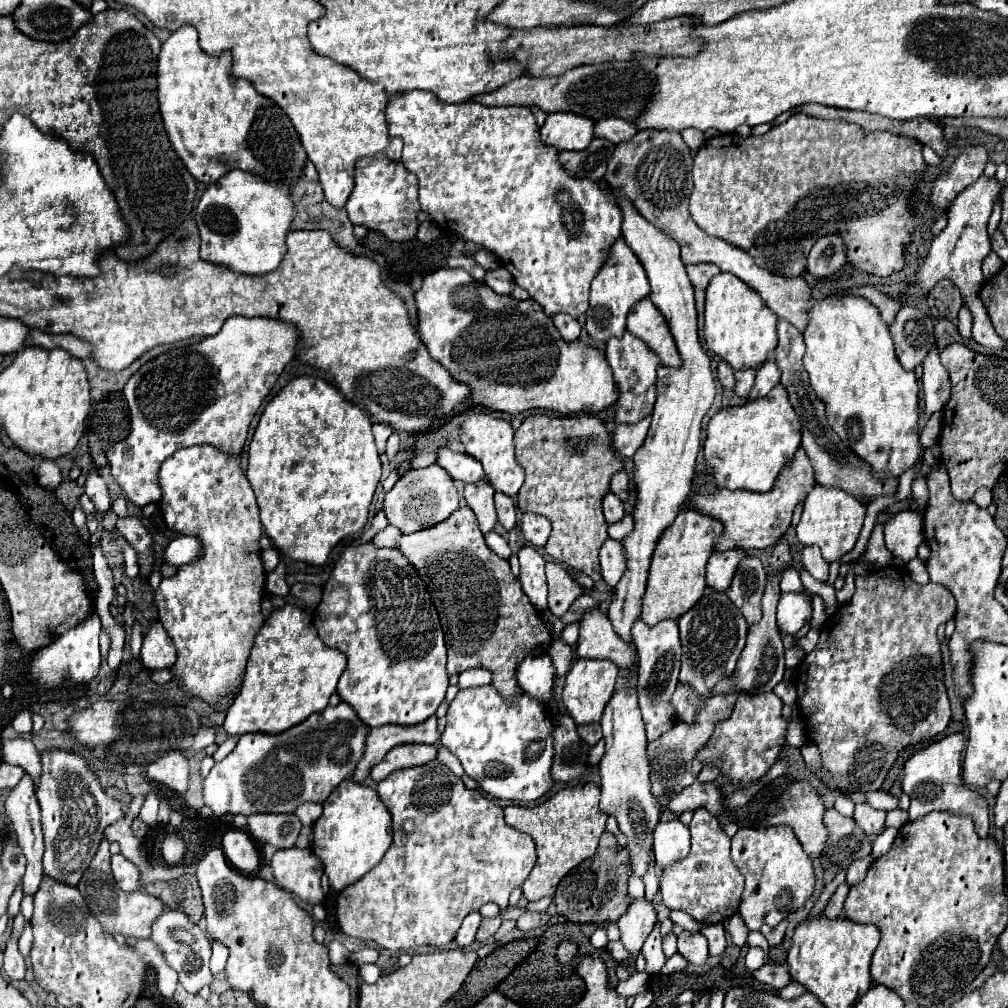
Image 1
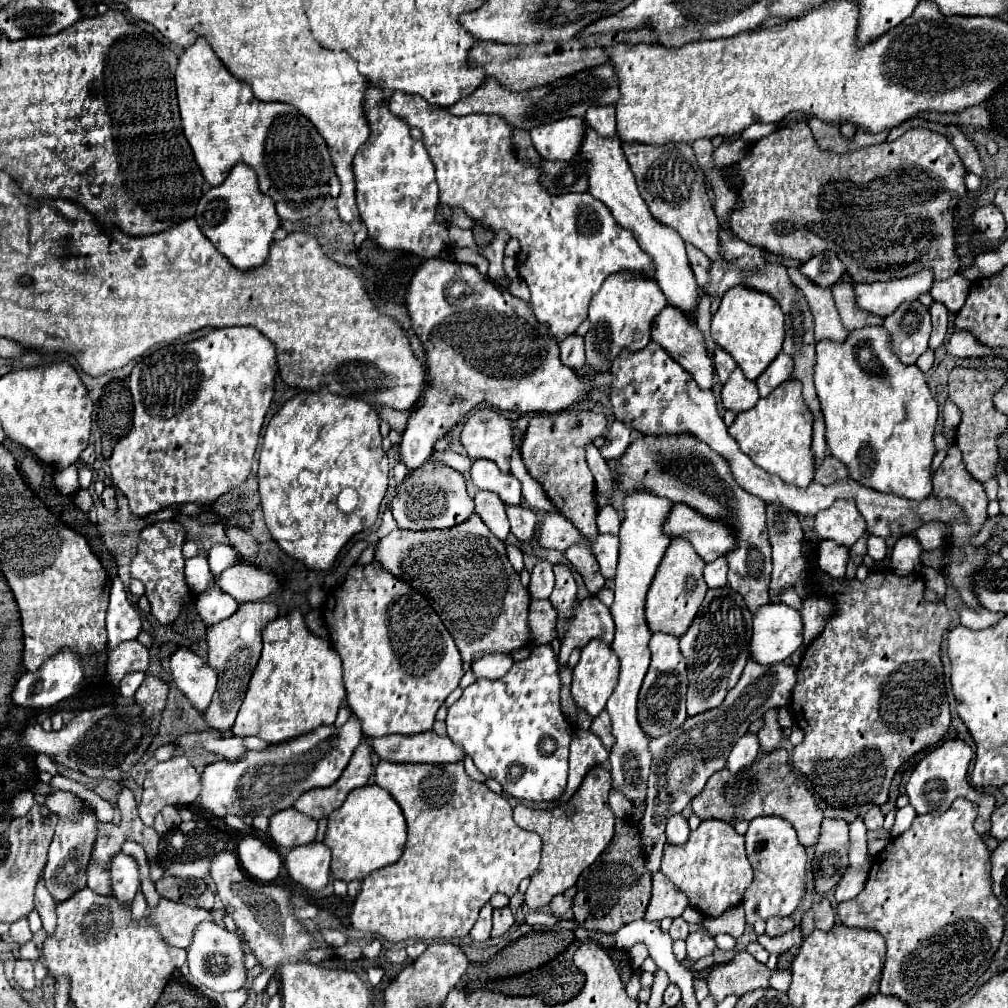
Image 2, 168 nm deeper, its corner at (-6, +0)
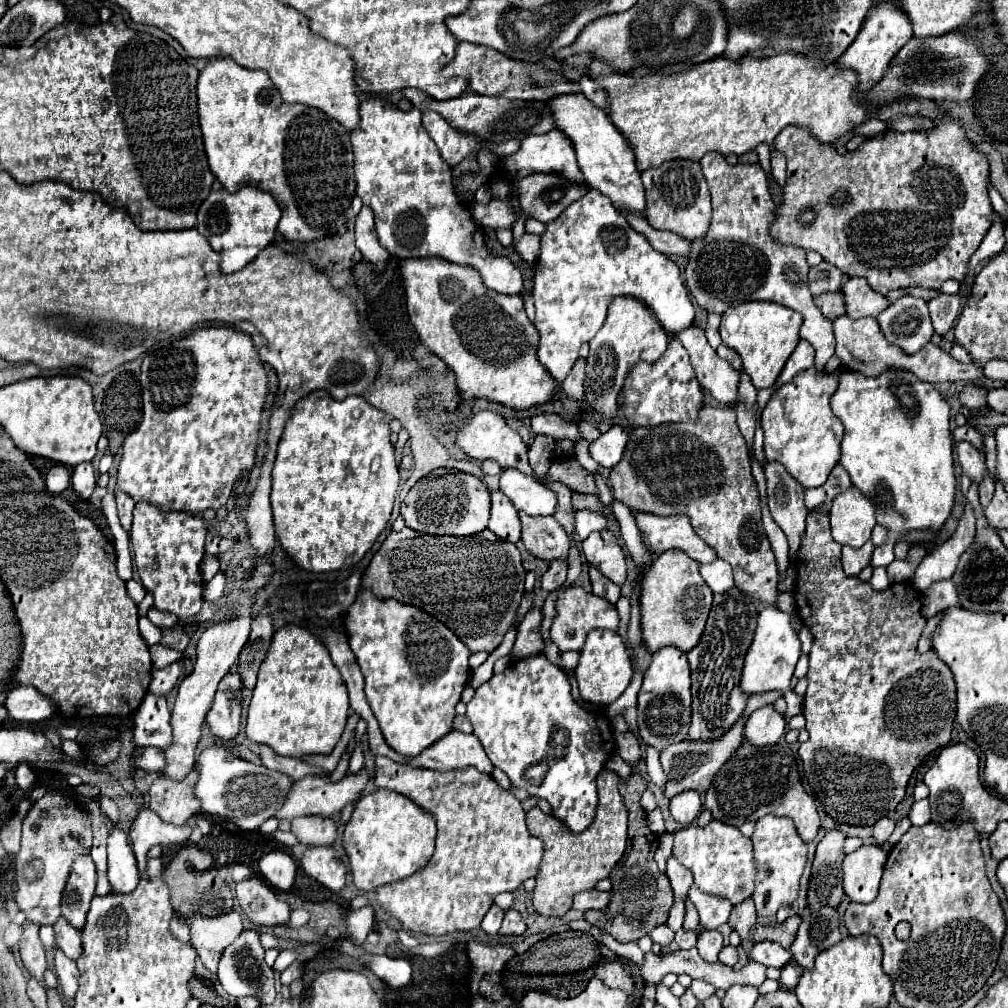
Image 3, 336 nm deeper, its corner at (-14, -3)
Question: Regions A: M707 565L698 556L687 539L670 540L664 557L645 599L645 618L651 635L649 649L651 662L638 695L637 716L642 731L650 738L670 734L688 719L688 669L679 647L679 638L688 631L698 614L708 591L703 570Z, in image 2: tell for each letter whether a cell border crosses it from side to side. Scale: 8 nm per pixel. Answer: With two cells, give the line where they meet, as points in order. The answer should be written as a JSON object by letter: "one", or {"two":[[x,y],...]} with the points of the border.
{"A":{"two":[[653,634],[659,631],[668,632],[678,638]]}}

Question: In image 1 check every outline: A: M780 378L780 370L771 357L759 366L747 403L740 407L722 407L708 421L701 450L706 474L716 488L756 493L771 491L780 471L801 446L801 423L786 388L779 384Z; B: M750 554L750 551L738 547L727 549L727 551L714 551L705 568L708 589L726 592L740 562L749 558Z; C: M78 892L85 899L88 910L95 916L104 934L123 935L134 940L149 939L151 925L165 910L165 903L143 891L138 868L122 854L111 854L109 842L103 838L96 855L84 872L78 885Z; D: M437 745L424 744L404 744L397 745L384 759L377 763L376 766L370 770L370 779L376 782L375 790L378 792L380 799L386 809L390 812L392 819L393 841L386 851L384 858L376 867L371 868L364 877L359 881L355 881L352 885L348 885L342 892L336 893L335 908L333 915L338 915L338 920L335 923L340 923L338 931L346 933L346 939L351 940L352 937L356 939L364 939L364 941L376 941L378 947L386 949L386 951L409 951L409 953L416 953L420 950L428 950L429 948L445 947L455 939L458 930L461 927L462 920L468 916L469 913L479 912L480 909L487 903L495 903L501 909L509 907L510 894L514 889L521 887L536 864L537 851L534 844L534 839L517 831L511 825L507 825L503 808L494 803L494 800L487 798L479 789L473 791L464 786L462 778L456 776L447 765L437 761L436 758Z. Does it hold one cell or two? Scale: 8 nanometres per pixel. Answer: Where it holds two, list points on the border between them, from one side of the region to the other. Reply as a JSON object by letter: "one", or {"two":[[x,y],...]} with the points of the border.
{"A":{"two":[[778,384],[763,396],[748,400]]},"B":"one","C":{"two":[[111,854],[110,872],[116,885],[125,891],[141,889]]},"D":{"two":[[434,759],[417,766],[394,770],[376,783]]}}

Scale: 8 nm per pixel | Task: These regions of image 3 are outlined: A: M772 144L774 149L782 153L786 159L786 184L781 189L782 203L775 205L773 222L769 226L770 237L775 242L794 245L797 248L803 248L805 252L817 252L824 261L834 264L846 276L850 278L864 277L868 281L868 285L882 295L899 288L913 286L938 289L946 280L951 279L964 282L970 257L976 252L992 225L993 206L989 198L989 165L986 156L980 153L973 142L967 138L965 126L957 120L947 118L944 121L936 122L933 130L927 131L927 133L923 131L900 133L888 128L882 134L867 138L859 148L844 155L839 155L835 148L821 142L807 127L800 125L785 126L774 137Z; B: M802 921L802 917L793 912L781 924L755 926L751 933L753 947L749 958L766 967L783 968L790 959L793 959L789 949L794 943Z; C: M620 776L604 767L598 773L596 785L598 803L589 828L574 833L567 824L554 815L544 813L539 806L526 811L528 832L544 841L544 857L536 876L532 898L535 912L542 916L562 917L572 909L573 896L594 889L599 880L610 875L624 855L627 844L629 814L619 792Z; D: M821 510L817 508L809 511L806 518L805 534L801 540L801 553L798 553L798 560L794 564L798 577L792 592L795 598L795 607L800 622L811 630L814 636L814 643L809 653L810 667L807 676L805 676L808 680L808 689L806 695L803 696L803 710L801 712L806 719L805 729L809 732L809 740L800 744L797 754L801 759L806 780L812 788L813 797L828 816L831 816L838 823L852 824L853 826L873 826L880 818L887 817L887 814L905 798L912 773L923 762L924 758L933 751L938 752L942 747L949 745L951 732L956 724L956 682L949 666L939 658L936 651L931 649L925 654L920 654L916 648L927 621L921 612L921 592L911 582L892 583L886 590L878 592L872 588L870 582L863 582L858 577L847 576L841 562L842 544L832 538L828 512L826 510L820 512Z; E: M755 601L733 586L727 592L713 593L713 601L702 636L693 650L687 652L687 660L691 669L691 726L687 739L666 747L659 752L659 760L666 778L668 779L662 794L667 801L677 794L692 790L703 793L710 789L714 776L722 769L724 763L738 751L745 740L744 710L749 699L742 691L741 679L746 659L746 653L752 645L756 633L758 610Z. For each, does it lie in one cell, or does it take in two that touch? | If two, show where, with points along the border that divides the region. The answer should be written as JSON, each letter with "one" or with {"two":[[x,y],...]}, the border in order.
{"A":"one","B":{"two":[[753,943],[764,940],[776,941],[788,950]]},"C":"one","D":"one","E":{"two":[[743,713],[717,737],[687,739]]}}

